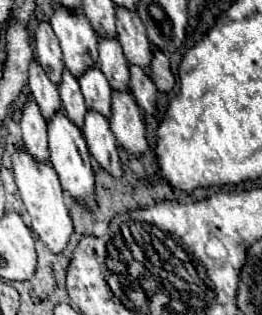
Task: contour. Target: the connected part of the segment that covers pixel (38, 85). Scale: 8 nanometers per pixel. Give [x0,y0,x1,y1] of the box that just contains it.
[30,61,62,123]

